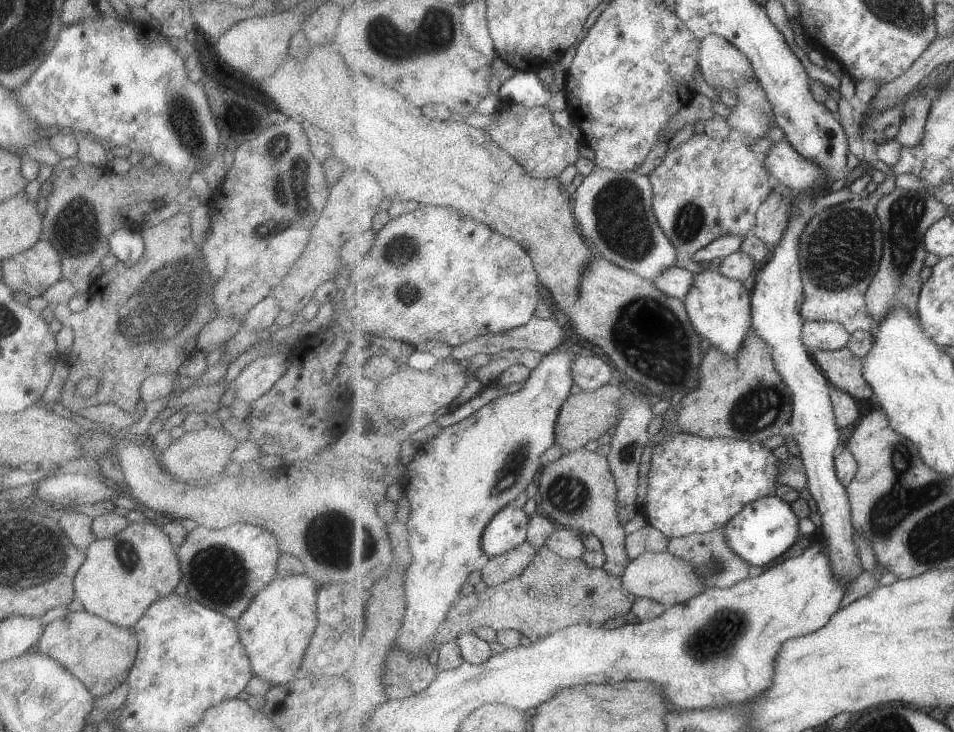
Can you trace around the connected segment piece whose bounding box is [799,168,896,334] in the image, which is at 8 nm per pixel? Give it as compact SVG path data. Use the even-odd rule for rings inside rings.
M892 168L885 171L885 181L870 196L856 196L850 201L825 207L807 223L799 244L804 284L801 314L805 321L838 322L849 334L857 330L869 333L874 330L867 295L873 278L879 272L885 248L885 233L877 214L877 204L896 188L896 173Z

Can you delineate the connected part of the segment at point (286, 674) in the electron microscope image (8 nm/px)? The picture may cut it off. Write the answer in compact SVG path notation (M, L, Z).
M287 574L263 586L251 604L236 620L237 638L243 646L252 676L263 678L271 686L287 684L299 675L301 659L307 650L309 636L317 622L317 586L305 574Z

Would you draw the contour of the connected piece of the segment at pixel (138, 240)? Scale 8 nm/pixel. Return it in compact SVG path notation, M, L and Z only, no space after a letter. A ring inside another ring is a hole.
M119 228L107 238L109 253L125 266L133 266L145 252L144 242L139 230Z

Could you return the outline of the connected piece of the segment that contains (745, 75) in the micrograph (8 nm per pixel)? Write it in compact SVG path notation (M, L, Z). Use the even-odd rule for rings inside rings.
M718 34L701 39L699 56L702 77L714 90L725 88L736 93L739 86L756 77L751 60Z

